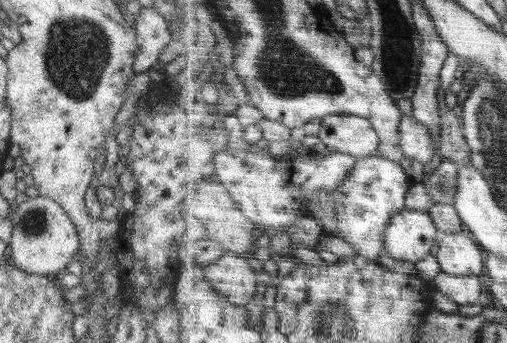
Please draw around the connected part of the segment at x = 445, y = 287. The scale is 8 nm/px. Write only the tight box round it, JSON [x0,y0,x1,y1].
[435,271,484,305]

